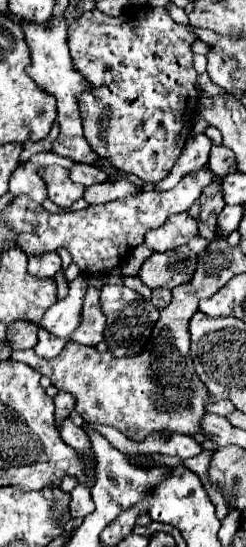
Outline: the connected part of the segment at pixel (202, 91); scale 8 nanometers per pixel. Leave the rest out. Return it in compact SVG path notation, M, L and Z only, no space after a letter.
M207 73L198 75L197 89L200 97L213 97L227 93L223 88L213 83Z

